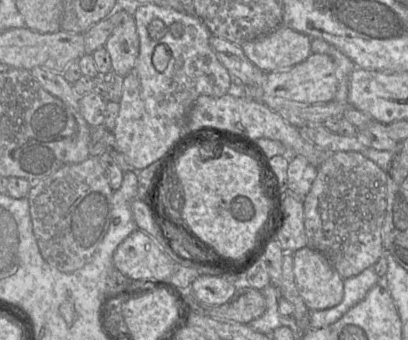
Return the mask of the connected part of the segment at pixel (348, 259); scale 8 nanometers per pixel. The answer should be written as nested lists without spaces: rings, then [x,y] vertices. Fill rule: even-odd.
[[[360,152],[326,154],[310,191],[303,198],[307,246],[323,254],[341,278],[347,279],[374,266],[385,253],[382,227],[388,175]]]

